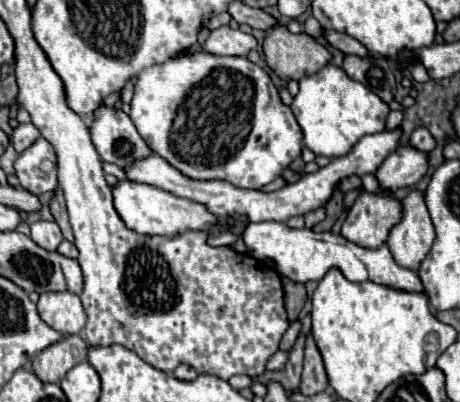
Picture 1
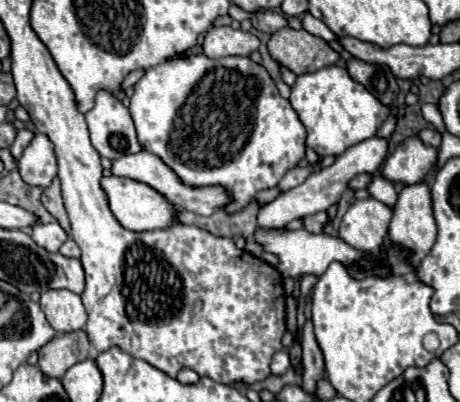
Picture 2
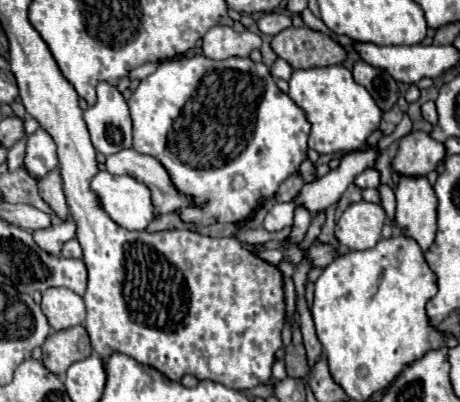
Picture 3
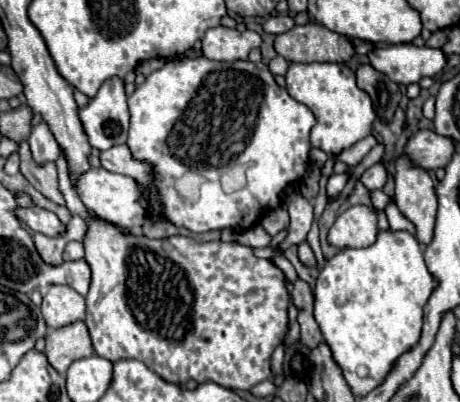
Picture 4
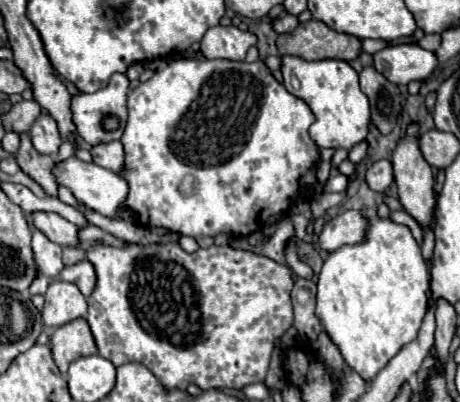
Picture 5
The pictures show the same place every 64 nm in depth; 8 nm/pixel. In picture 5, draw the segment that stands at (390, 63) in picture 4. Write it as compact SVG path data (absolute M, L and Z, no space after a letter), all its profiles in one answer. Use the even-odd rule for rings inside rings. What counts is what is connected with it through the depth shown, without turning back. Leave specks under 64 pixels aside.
M392 44L374 54L374 68L392 84L424 80L432 74L436 64L436 54L420 48L418 44Z

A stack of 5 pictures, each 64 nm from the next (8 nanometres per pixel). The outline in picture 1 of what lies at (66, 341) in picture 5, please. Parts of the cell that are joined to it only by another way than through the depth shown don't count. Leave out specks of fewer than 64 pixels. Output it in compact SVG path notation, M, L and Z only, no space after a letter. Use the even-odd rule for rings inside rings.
M66 336L32 358L32 372L42 382L58 384L70 368L86 360L88 344L78 336Z

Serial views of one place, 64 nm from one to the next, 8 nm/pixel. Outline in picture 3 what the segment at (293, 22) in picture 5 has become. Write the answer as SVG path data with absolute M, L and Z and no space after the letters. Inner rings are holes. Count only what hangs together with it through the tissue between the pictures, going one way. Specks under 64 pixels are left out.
M268 12L268 14L264 14L264 16L258 20L260 32L270 34L270 36L278 34L280 30L284 30L284 28L288 28L288 26L292 26L292 22L290 22L290 16L284 14L284 12Z

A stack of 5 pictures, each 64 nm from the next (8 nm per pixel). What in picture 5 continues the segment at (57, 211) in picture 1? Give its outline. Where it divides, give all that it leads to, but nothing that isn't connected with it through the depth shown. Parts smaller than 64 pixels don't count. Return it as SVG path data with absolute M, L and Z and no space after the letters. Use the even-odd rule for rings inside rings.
M22 134L20 136L20 150L16 154L18 166L22 168L22 172L26 176L30 176L48 196L58 198L58 184L56 184L56 176L52 176L52 164L54 158L52 156L42 156L34 150L30 136Z

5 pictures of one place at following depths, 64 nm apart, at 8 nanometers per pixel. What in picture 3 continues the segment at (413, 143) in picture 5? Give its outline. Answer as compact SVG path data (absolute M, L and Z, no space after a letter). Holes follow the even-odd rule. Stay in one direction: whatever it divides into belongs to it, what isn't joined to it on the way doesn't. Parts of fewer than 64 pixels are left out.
M402 176L396 188L396 214L394 224L402 236L416 240L426 252L436 238L436 196L426 176Z

